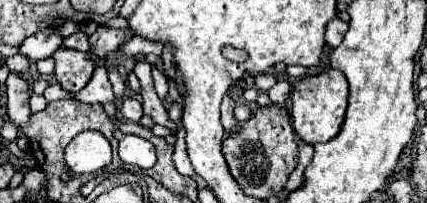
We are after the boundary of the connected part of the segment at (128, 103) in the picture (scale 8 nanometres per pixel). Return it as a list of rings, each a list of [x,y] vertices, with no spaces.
[[[127,97],[121,101],[121,115],[127,119],[127,121],[133,121],[137,123],[143,115],[143,109],[141,109],[141,103],[135,99],[135,97]]]

